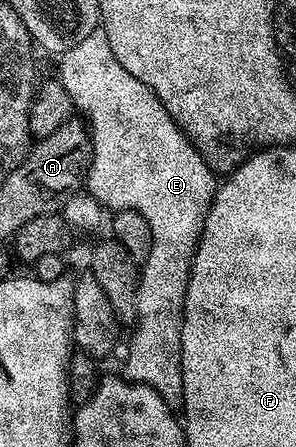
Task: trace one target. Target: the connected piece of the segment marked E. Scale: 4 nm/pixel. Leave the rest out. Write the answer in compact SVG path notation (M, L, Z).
M102 28L90 32L82 44L74 44L70 52L59 55L58 81L64 85L73 107L82 115L92 140L92 162L88 166L87 193L96 198L108 212L133 210L150 224L152 247L150 256L142 263L140 276L140 311L134 323L132 339L128 342L128 359L123 373L133 382L141 382L163 398L180 400L184 397L182 384L182 320L192 257L204 227L204 218L216 193L218 178L194 144L180 130L179 124L166 112L162 100L142 80L137 80L114 60L110 40Z

